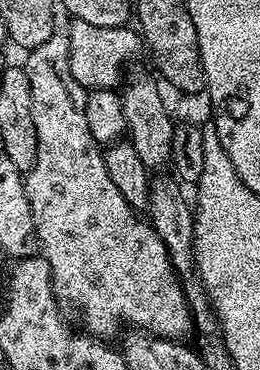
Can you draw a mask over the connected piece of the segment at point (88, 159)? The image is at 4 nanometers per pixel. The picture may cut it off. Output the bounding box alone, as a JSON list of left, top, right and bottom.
[24,32,194,339]

